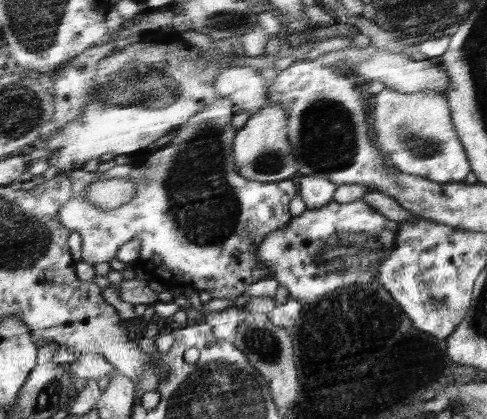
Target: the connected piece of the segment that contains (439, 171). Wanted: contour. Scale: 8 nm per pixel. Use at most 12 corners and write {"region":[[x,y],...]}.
{"region":[[447,97],[370,98],[376,145],[402,173],[464,182]]}

